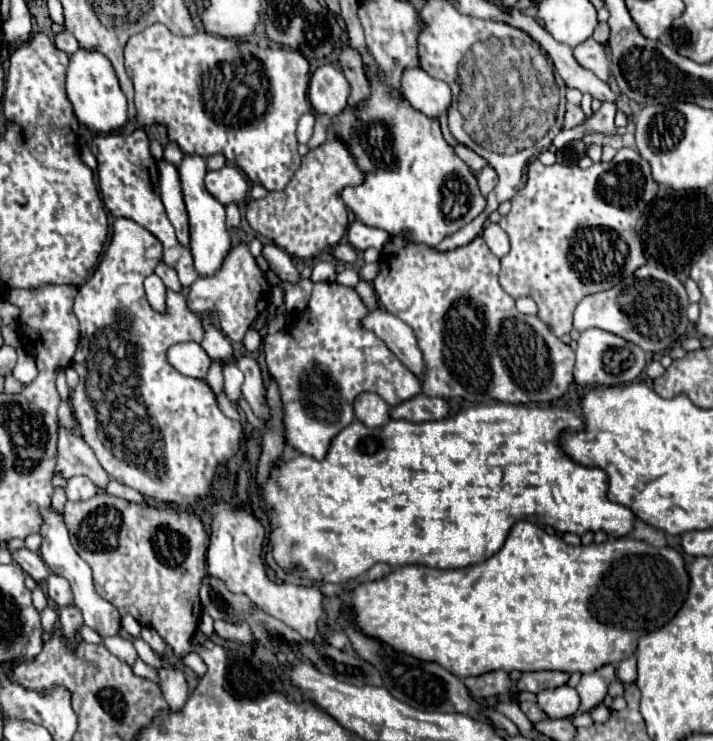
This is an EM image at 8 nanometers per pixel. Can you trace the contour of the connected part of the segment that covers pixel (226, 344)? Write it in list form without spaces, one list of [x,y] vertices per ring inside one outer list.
[[[203,318],[203,326],[205,326],[205,338],[203,338],[201,346],[209,354],[209,358],[215,362],[221,362],[221,364],[231,362],[233,348],[231,348],[231,342],[227,340],[227,336],[221,330],[217,330],[209,318]]]

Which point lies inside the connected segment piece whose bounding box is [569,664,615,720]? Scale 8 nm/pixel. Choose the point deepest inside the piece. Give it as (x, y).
(592, 688)

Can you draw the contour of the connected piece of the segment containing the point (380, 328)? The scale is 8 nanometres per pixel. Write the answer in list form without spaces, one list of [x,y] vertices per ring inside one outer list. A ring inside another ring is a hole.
[[[377,308],[377,310],[369,310],[369,314],[361,320],[361,326],[365,330],[371,330],[377,338],[381,338],[387,348],[415,374],[415,376],[423,376],[425,372],[425,364],[423,364],[423,354],[417,346],[417,338],[413,334],[413,330],[399,320],[397,316],[393,316],[391,312],[387,312],[385,308]]]

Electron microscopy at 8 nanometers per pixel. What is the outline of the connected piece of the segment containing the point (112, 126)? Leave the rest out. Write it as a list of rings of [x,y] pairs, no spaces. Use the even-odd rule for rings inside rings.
[[[79,48],[75,54],[71,54],[67,70],[67,98],[73,104],[77,120],[95,132],[109,134],[127,122],[127,98],[119,88],[113,64],[97,50]]]

